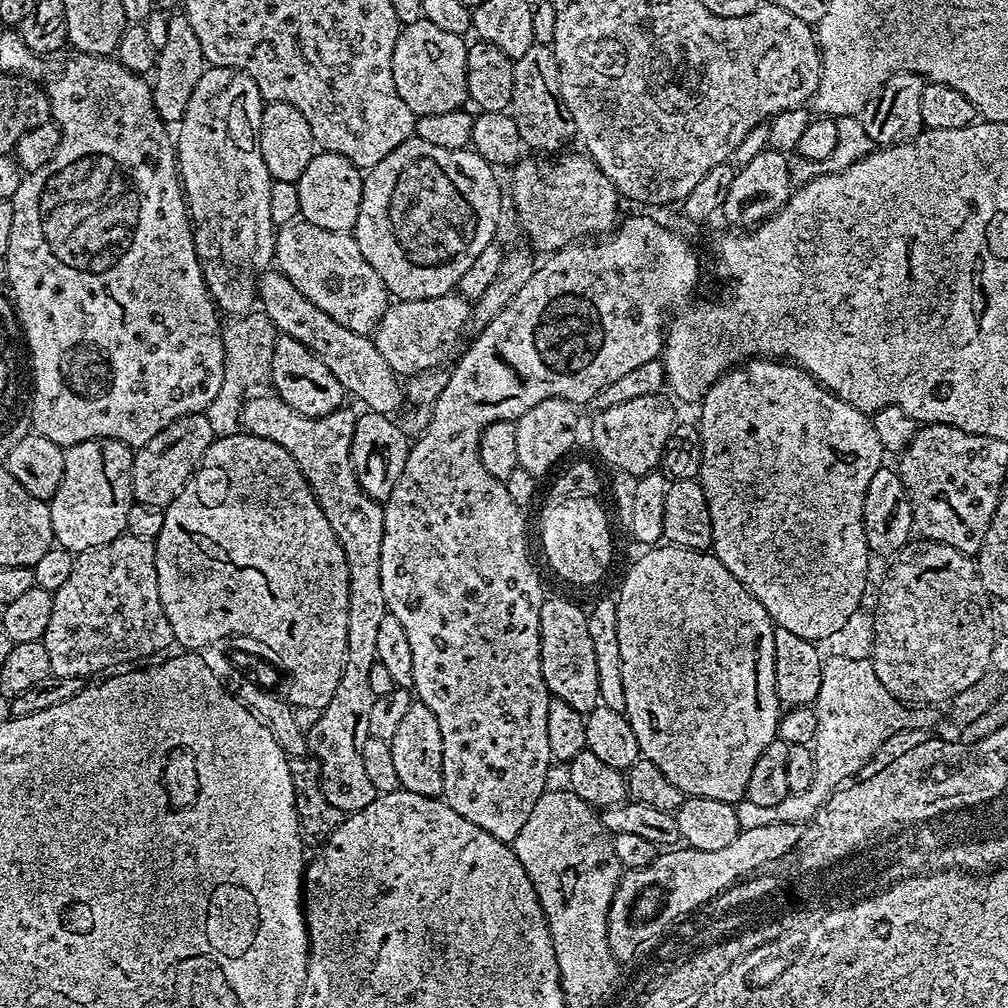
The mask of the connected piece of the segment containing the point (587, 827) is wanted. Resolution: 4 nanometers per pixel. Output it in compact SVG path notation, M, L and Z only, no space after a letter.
M561 788L540 795L534 810L530 810L530 818L510 843L548 919L561 977L573 987L588 988L598 986L610 974L601 909L606 906L606 897L614 894L612 883L622 865L597 809L578 794Z

